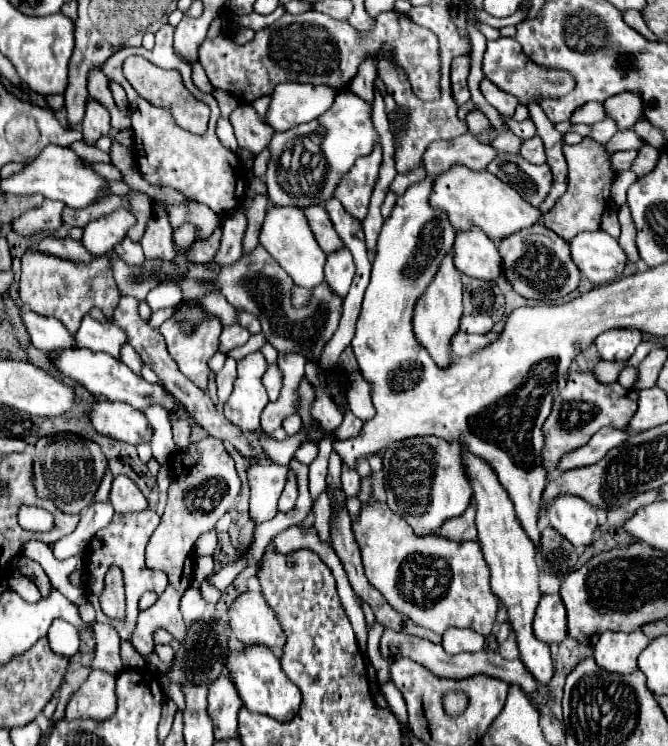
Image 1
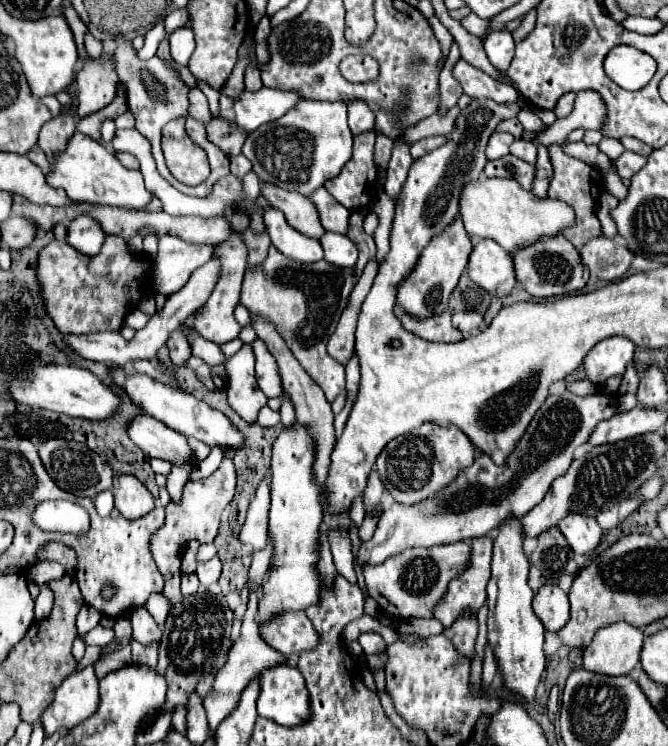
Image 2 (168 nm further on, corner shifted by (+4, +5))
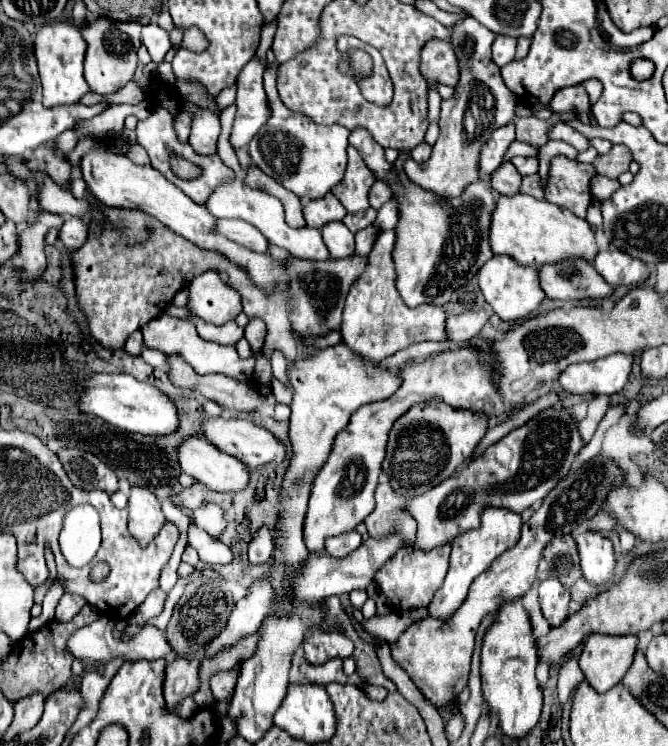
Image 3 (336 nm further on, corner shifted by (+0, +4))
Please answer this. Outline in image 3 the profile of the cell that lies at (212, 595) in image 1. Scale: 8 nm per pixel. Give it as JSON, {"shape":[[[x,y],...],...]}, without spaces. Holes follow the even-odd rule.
{"shape":[[[196,526],[188,528],[188,542],[198,550],[200,558],[208,564],[226,564],[226,562],[230,562],[230,548],[226,544],[220,544],[214,538],[210,538],[204,530],[200,530]],[[214,542],[218,542],[216,548],[214,548]]]}

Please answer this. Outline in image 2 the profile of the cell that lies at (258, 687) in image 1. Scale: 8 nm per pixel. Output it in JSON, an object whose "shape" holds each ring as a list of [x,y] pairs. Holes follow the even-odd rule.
{"shape":[[[288,663],[260,671],[262,693],[258,697],[258,715],[284,727],[304,723],[310,715],[308,689],[300,671]]]}

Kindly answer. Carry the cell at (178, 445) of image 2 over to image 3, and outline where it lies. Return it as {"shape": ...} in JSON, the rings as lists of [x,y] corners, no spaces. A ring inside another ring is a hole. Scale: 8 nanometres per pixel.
{"shape":[[[188,438],[178,448],[178,460],[186,474],[214,492],[240,492],[250,484],[250,468],[238,458],[214,448],[206,438]]]}

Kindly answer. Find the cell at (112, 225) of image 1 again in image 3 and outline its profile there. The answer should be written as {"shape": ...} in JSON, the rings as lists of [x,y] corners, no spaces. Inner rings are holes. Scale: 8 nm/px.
{"shape":[[[70,218],[62,224],[60,232],[58,232],[58,238],[62,240],[64,248],[70,252],[78,250],[86,238],[88,238],[88,224],[84,220],[78,220],[78,218]]]}

